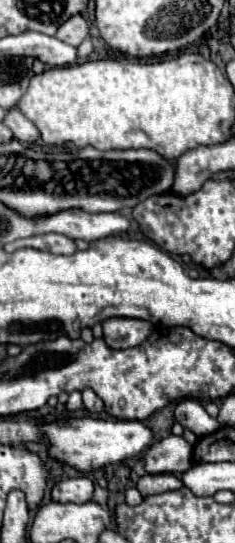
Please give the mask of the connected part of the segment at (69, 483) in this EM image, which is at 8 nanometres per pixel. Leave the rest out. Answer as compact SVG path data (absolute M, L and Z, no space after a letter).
M87 476L67 478L67 480L61 480L61 482L57 482L53 486L51 498L55 502L75 502L75 504L83 504L83 502L89 502L91 500L93 488L95 488L95 484Z

